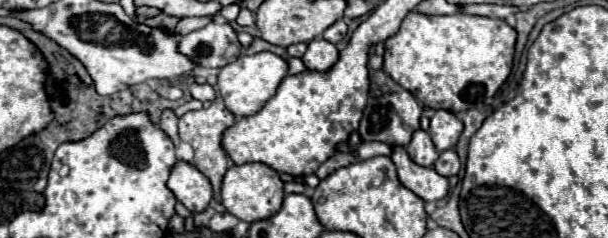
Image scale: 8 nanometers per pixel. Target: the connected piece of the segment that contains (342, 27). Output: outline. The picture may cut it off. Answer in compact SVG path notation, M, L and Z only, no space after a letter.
M340 19L340 21L336 21L332 27L328 27L328 31L324 31L324 39L326 41L330 41L330 43L334 43L334 45L338 45L344 37L346 37L346 31L348 31L348 27L346 27L346 23L344 23L344 19Z

